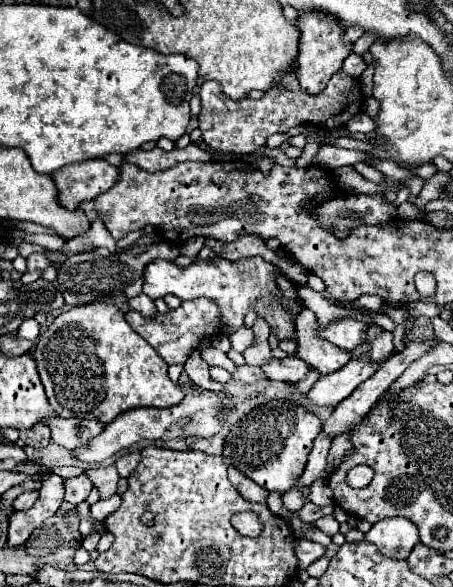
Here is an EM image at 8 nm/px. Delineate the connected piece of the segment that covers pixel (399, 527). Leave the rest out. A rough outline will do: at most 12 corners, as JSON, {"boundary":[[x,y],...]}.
{"boundary":[[385,518],[365,534],[379,552],[407,560],[419,542],[407,518]]}

